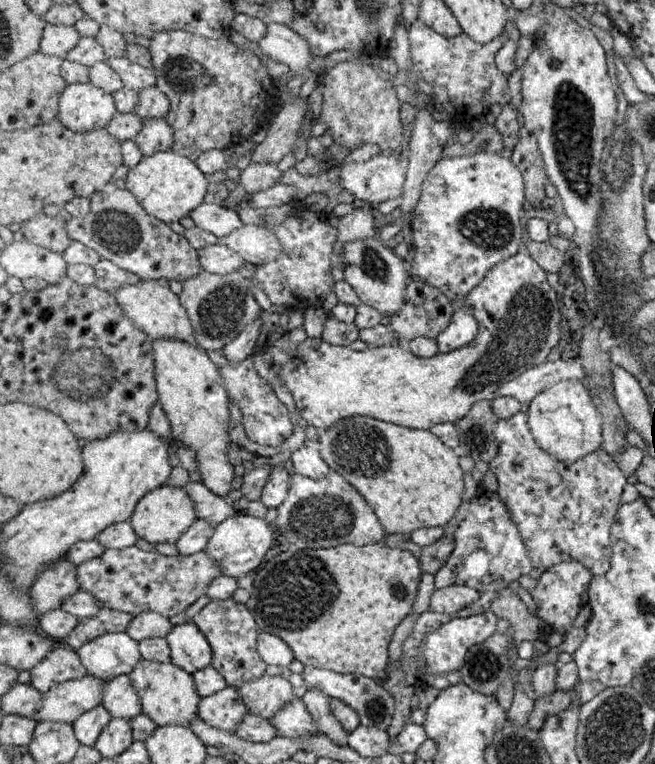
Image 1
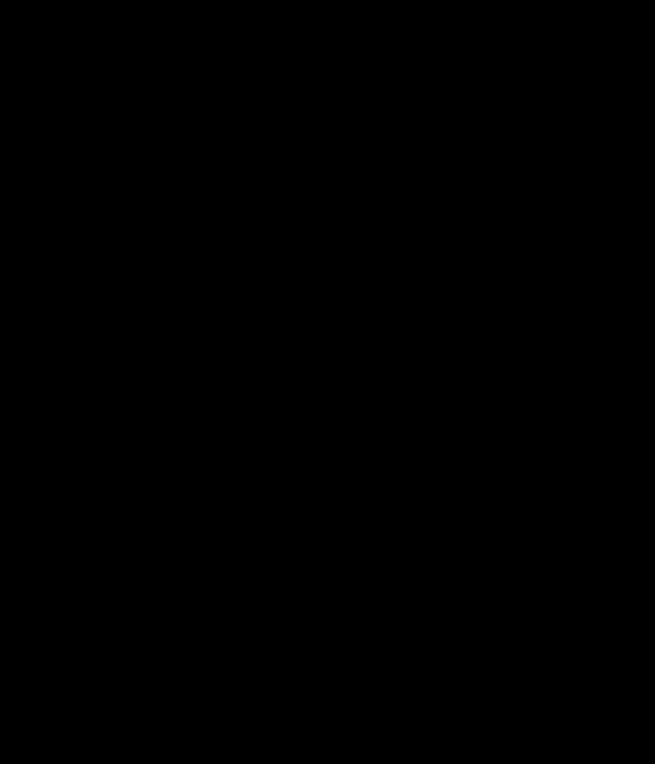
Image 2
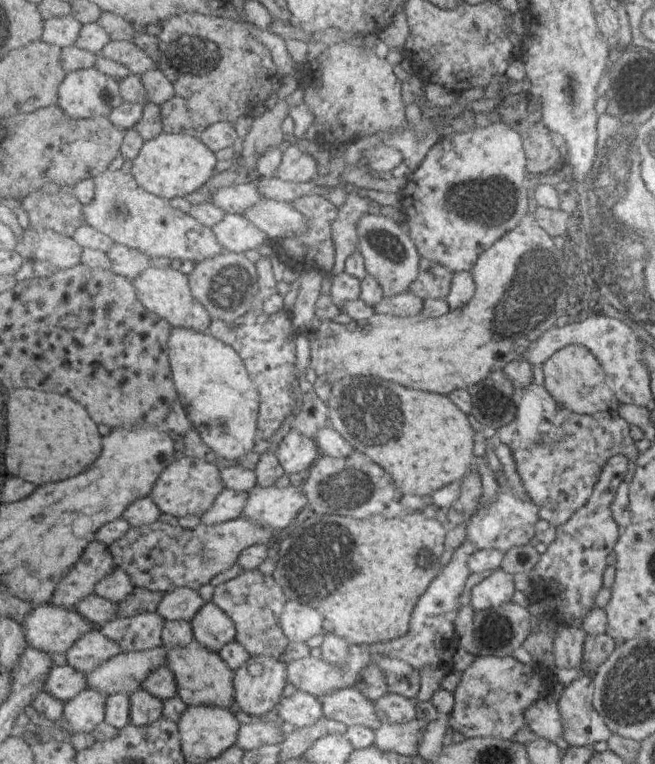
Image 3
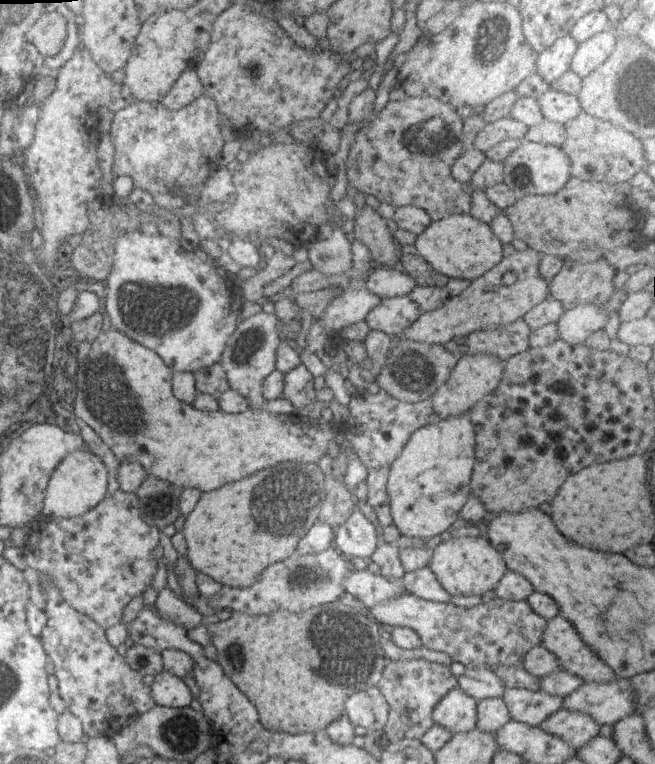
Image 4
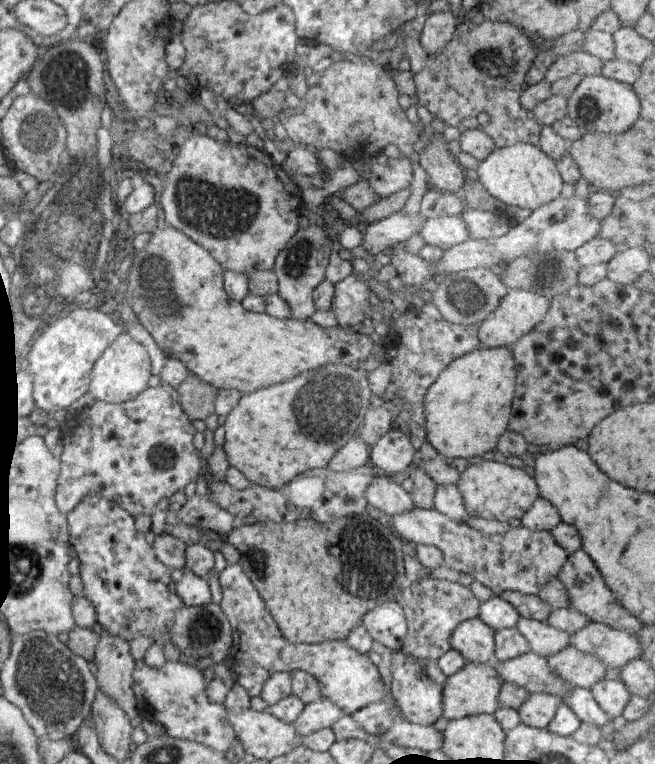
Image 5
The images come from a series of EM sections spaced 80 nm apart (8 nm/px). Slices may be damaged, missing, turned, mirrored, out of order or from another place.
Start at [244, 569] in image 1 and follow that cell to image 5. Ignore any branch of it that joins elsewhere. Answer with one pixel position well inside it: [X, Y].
[384, 495]

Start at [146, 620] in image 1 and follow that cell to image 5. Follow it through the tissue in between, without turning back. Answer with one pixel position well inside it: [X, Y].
[498, 614]

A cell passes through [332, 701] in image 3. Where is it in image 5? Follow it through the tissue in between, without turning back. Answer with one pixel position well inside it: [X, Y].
[322, 715]

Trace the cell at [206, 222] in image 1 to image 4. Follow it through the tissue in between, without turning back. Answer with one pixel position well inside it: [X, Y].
[387, 283]

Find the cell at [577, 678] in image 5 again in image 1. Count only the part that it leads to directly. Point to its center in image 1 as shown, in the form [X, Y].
[61, 665]

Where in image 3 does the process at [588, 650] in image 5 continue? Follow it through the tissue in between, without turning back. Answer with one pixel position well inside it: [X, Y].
[53, 630]

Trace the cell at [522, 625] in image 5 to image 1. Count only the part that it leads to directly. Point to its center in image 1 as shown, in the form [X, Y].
[112, 655]

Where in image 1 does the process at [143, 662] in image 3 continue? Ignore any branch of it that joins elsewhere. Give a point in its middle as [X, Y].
[65, 702]

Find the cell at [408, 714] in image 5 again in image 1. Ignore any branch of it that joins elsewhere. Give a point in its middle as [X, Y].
[223, 710]

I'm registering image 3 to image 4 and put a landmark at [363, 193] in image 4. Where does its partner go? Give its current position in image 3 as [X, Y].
[266, 107]

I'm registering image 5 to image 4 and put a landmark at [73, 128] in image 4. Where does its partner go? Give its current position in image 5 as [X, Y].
[149, 20]

